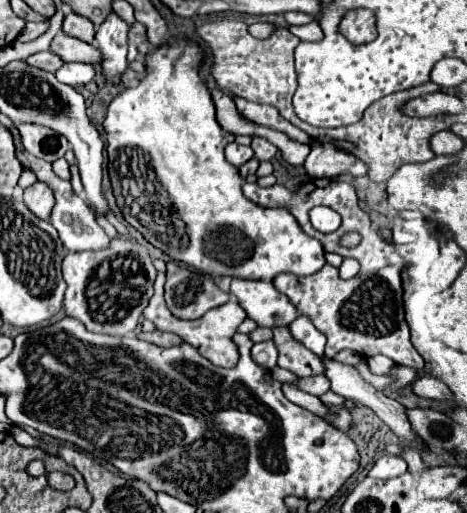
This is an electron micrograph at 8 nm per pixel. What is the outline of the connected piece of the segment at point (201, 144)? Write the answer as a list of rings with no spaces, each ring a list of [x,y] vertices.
[[[177,37],[173,43],[149,51],[145,57],[149,73],[137,87],[125,89],[109,103],[103,129],[117,207],[125,221],[153,247],[163,249],[173,261],[195,267],[211,277],[229,275],[239,279],[273,281],[279,273],[293,273],[299,277],[317,273],[325,265],[321,243],[309,237],[285,208],[255,205],[241,193],[241,175],[237,167],[225,161],[221,145],[223,133],[215,119],[215,105],[199,75],[203,57],[205,53],[195,41]]]

